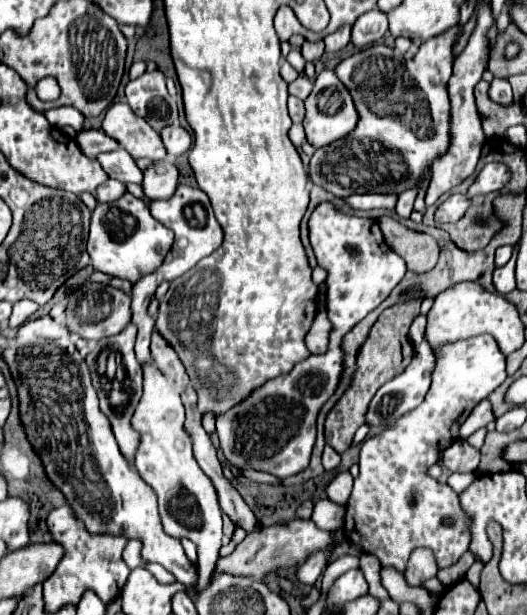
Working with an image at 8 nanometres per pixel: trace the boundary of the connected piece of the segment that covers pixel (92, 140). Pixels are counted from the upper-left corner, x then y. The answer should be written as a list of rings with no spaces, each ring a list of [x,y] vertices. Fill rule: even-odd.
[[[83,129],[83,131],[77,135],[77,143],[79,143],[81,151],[83,151],[89,159],[95,159],[99,153],[119,149],[119,143],[117,143],[115,139],[107,137],[103,131],[95,131],[95,129]]]

